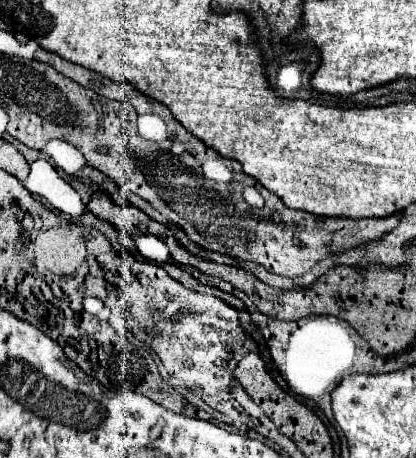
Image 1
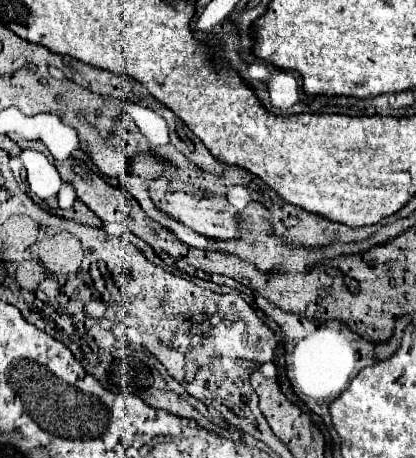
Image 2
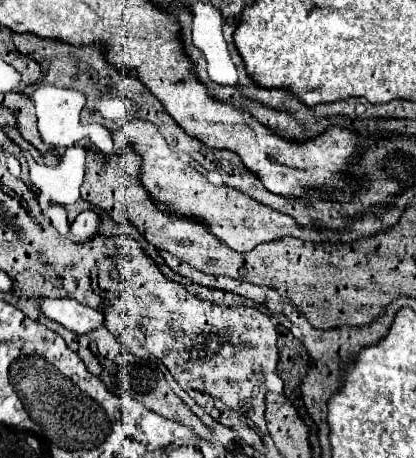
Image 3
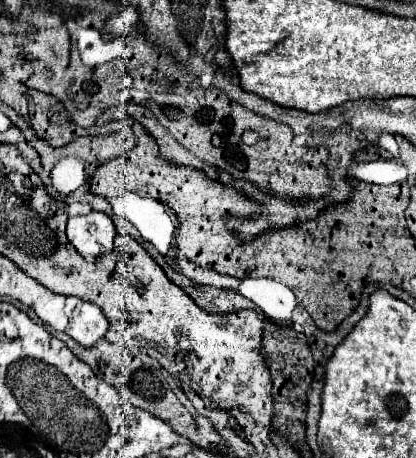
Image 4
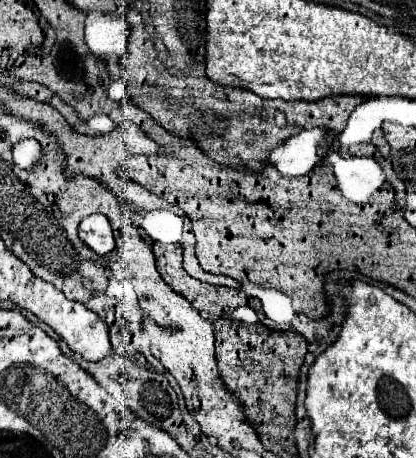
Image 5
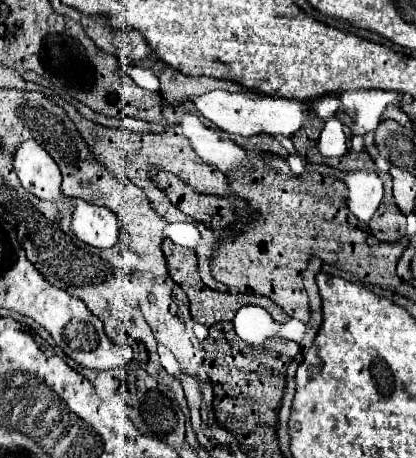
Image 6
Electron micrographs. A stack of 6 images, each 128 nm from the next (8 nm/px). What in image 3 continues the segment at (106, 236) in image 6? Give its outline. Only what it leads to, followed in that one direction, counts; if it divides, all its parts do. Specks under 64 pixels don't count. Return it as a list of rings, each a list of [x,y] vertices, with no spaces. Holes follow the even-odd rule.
[[[84,210],[76,216],[76,220],[70,224],[72,240],[78,244],[90,242],[100,234],[100,216],[94,210]]]

